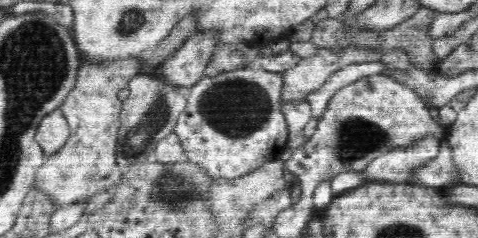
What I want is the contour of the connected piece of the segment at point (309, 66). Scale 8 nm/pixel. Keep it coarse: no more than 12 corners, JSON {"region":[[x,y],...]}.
{"region":[[347,41],[281,72],[281,107],[307,100],[345,65],[380,60],[382,45]]}

